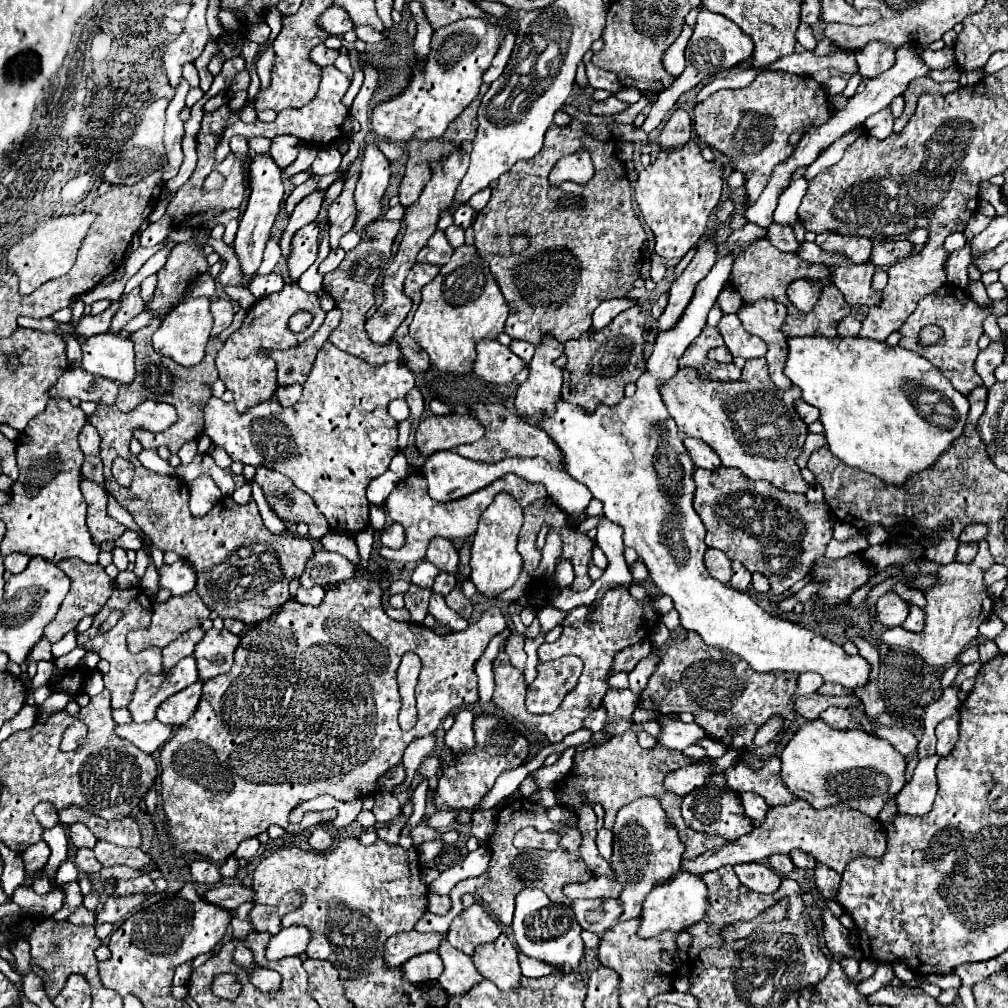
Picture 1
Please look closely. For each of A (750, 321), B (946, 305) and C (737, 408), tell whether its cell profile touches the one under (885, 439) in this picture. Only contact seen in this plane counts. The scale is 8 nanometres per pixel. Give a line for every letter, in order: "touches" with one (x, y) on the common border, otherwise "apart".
A: touches (785, 363)
B: touches (933, 366)
C: touches (798, 389)

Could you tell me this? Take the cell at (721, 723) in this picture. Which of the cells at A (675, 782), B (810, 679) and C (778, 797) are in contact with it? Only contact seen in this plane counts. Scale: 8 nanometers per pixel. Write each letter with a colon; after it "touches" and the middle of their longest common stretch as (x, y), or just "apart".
A: touches (734, 750)
B: touches (795, 691)
C: touches (752, 768)

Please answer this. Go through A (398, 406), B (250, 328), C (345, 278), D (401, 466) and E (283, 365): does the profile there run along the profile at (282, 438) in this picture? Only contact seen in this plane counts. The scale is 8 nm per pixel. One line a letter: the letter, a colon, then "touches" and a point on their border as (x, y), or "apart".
A: touches (388, 410)
B: touches (251, 407)
C: touches (358, 356)
D: touches (391, 460)
E: touches (313, 361)

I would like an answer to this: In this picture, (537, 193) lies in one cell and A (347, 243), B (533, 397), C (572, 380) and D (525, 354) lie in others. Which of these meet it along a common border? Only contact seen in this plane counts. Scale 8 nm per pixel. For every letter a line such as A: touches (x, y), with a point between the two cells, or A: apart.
A: apart
B: touches (551, 336)
C: touches (577, 337)
D: touches (524, 340)

